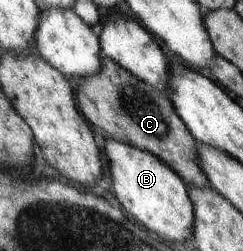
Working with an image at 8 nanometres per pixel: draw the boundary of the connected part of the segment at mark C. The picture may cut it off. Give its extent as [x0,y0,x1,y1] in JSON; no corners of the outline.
[78,58,212,189]

